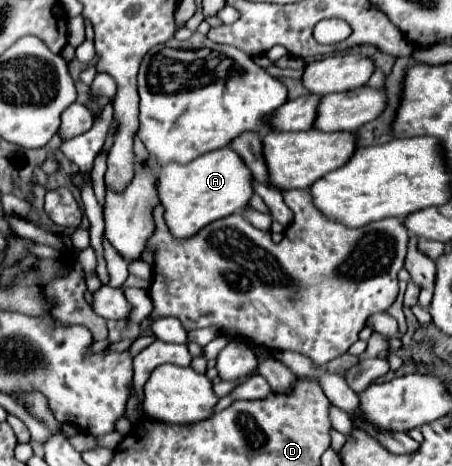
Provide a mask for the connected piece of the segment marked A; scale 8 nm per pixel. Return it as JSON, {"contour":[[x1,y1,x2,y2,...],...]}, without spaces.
{"contour":[[222,147,210,151,208,155,200,155,192,163,166,163,158,171,158,193,160,203,166,207,166,223,178,239,188,239,200,231,200,227,242,211,250,197,252,189,252,173,246,163,232,151,230,147]]}

